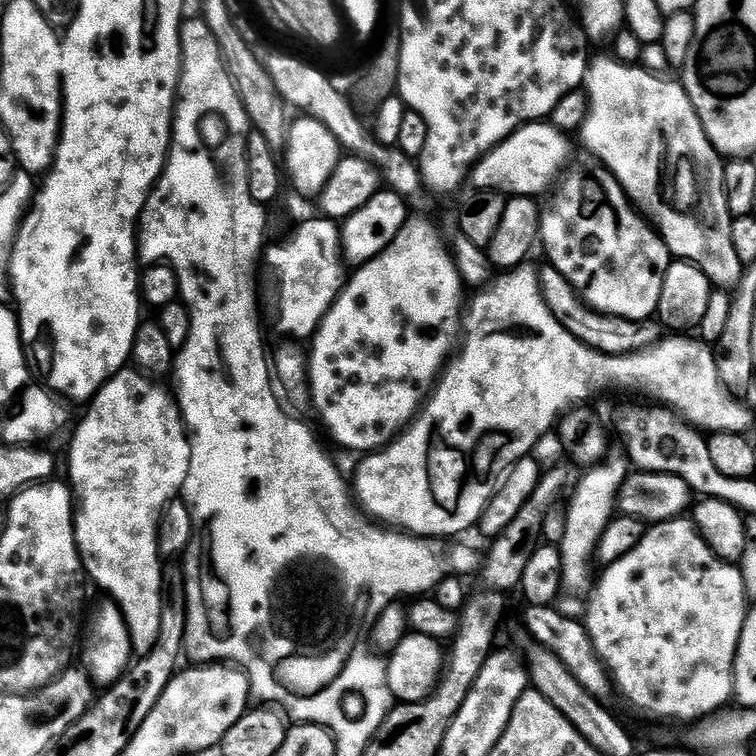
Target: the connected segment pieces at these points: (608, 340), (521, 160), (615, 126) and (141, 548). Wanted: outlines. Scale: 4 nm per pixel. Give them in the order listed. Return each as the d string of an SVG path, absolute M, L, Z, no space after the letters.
M544 266L543 269L541 267L538 275L540 293L544 296L546 306L552 311L554 319L559 320L564 328L567 328L577 340L587 344L589 348L595 348L597 352L603 352L606 356L627 356L660 344L662 328L655 319L627 320L621 316L608 316L607 313L597 311L585 303L580 293L557 268Z
M550 122L526 124L484 155L471 169L470 180L480 190L503 192L512 198L540 198L552 183L557 183L556 175L567 166L572 156L572 144L568 140L571 139Z
M615 58L593 59L586 77L590 105L582 129L584 144L616 177L633 205L651 221L673 257L702 269L713 287L732 290L740 285L744 265L734 251L734 217L726 202L723 179L725 161L709 142L683 83L664 79L668 78L653 74L643 66L621 64Z
M121 370L100 387L99 392L92 397L87 405L88 413L84 416L84 421L76 428L76 437L72 440L72 449L68 452L68 472L72 475L70 479L71 487L74 489L75 499L78 501L78 511L74 516L76 525L76 548L80 551L80 560L84 564L85 573L104 591L111 599L115 600L117 606L122 610L124 621L128 627L128 633L132 639L132 650L137 657L150 654L160 637L160 627L162 626L162 606L164 605L164 573L162 571L162 557L160 555L160 545L158 543L158 527L162 522L162 513L167 509L173 500L181 495L186 474L190 470L190 454L192 453L192 441L189 437L184 418L180 414L177 401L164 388L159 388L155 384L151 375L140 370Z

